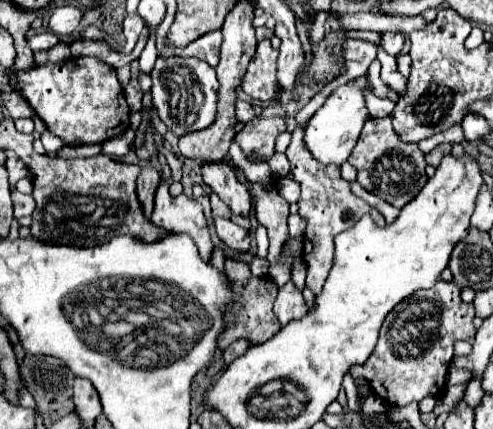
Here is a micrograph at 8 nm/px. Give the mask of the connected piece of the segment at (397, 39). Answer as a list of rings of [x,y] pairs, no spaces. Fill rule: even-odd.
[[[386,32],[382,34],[382,48],[392,54],[392,56],[398,56],[402,52],[402,46],[404,46],[404,36],[398,34],[398,32]]]

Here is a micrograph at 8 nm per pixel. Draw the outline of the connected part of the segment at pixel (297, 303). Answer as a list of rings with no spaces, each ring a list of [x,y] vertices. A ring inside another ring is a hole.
[[[286,282],[280,288],[276,302],[274,302],[274,314],[280,320],[280,324],[286,326],[290,320],[304,316],[306,312],[308,312],[308,306],[302,298],[302,292],[292,282]]]

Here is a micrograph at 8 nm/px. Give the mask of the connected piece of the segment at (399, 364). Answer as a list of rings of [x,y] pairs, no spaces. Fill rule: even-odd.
[[[438,280],[434,288],[420,290],[402,300],[384,320],[378,346],[366,364],[352,366],[350,374],[364,378],[372,392],[388,404],[408,406],[444,390],[448,366],[454,356],[454,342],[474,342],[474,306],[462,302],[454,282]]]

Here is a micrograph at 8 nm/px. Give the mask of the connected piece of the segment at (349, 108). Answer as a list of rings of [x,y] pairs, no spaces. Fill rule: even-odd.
[[[344,84],[344,86],[336,88],[326,98],[322,108],[306,122],[304,141],[312,144],[310,150],[322,164],[342,164],[348,160],[352,148],[356,146],[356,140],[358,140],[362,126],[368,118],[370,118],[370,114],[366,108],[362,88],[354,86],[354,84]]]

